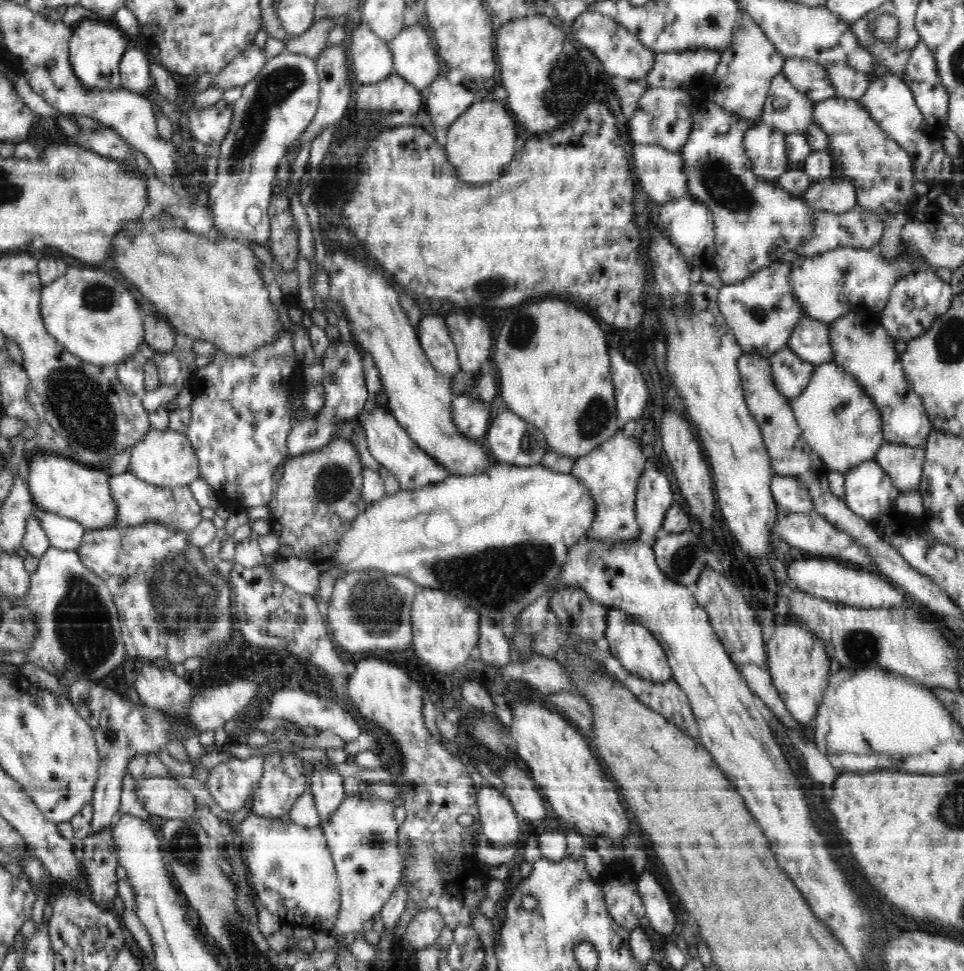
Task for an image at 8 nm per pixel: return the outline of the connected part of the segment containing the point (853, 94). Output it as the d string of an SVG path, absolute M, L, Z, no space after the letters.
M826 62L822 64L826 75L834 85L834 96L848 100L858 101L866 92L870 80L864 72L854 70L851 66Z

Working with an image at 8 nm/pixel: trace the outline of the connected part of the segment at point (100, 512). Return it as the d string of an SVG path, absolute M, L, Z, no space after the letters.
M35 451L25 459L29 463L27 485L35 508L72 518L87 531L118 527L116 498L113 498L105 471L48 452Z

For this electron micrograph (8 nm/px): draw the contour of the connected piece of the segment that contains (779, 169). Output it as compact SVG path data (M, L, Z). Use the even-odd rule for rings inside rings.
M761 122L746 132L744 149L752 162L753 174L767 182L776 182L790 169L786 155L786 136L780 130Z

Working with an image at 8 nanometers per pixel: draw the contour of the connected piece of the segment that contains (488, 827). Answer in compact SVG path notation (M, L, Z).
M484 783L477 794L481 833L488 844L507 846L519 836L519 816L511 800Z

